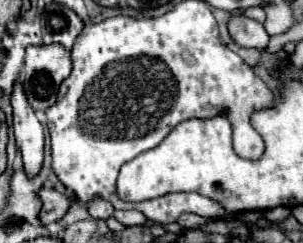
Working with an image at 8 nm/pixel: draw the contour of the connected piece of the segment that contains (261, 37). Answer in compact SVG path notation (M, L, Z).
M237 16L237 18L231 18L229 22L229 30L233 34L233 40L239 44L239 46L245 46L245 48L267 48L267 42L269 42L269 34L265 32L263 24L251 20L251 18L245 18L245 16Z

